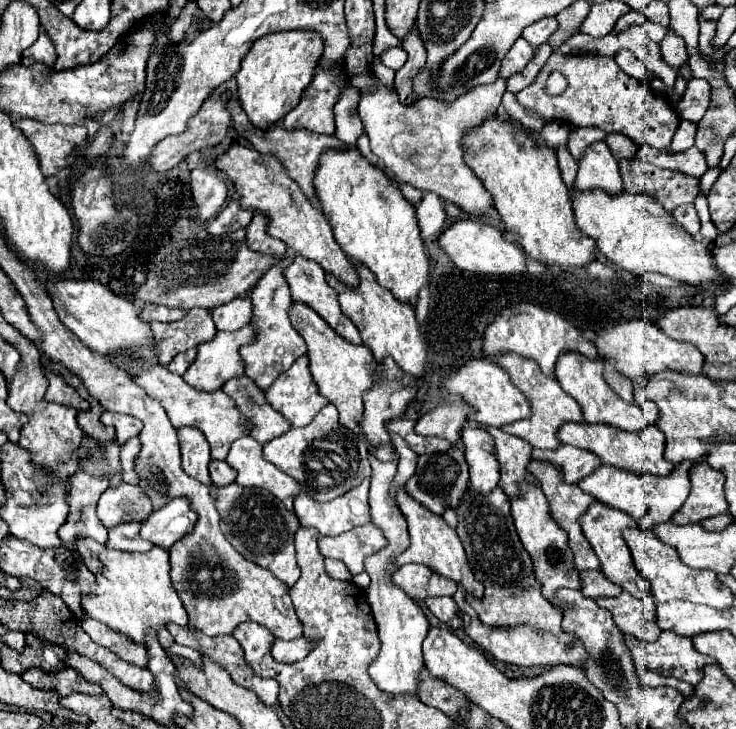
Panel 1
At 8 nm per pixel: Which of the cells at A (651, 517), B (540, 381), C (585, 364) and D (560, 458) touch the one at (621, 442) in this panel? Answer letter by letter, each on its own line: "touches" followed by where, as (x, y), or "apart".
A: touches (638, 472)
B: touches (564, 424)
C: touches (615, 428)
D: touches (584, 449)

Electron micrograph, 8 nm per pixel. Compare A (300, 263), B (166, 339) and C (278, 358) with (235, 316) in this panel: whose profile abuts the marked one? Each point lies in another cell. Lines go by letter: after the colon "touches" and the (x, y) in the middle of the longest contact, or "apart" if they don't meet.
A: apart
B: touches (213, 321)
C: touches (251, 310)

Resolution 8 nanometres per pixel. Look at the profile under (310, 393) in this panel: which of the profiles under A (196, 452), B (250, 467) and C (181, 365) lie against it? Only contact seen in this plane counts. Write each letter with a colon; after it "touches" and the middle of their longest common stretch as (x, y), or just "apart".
A: apart
B: apart
C: apart

